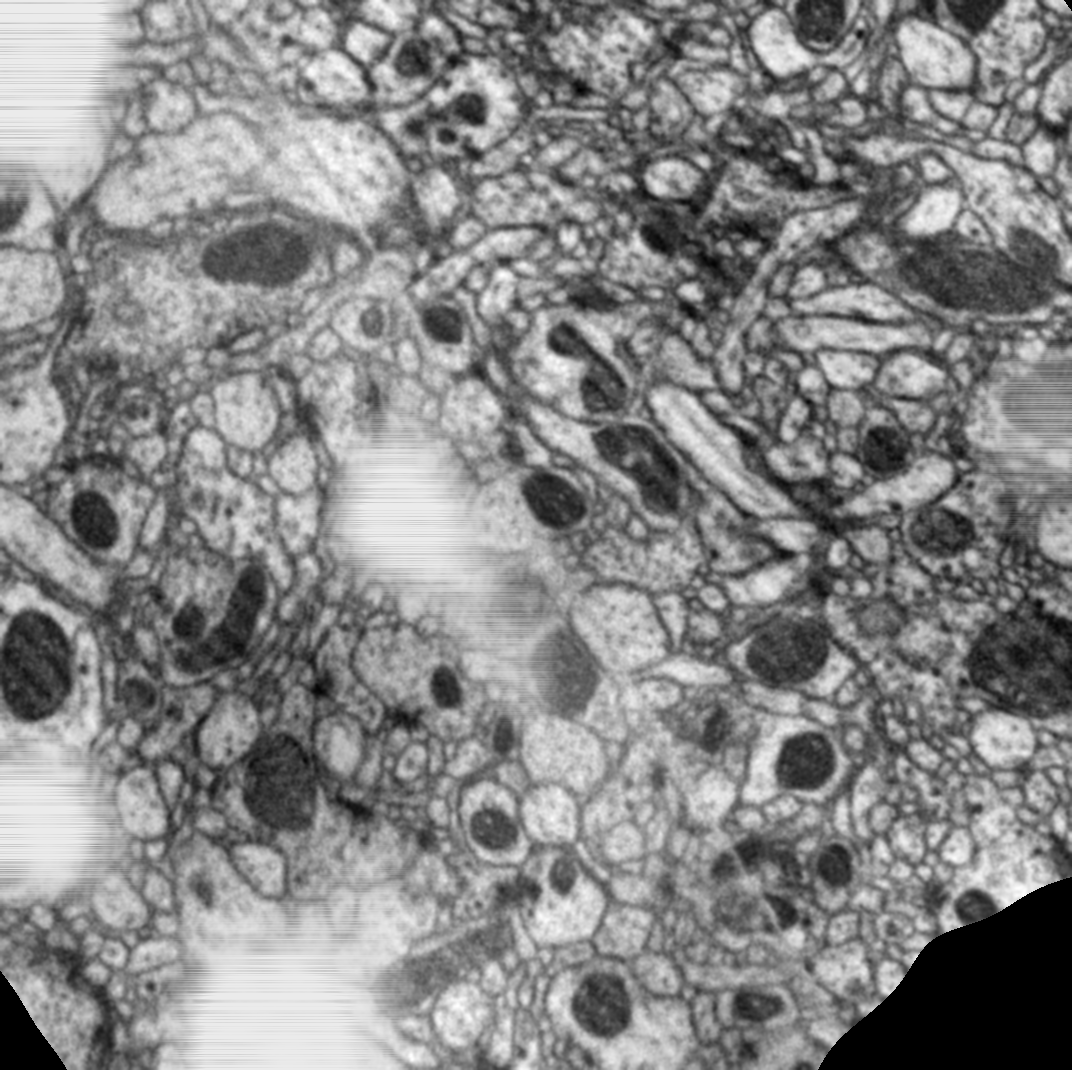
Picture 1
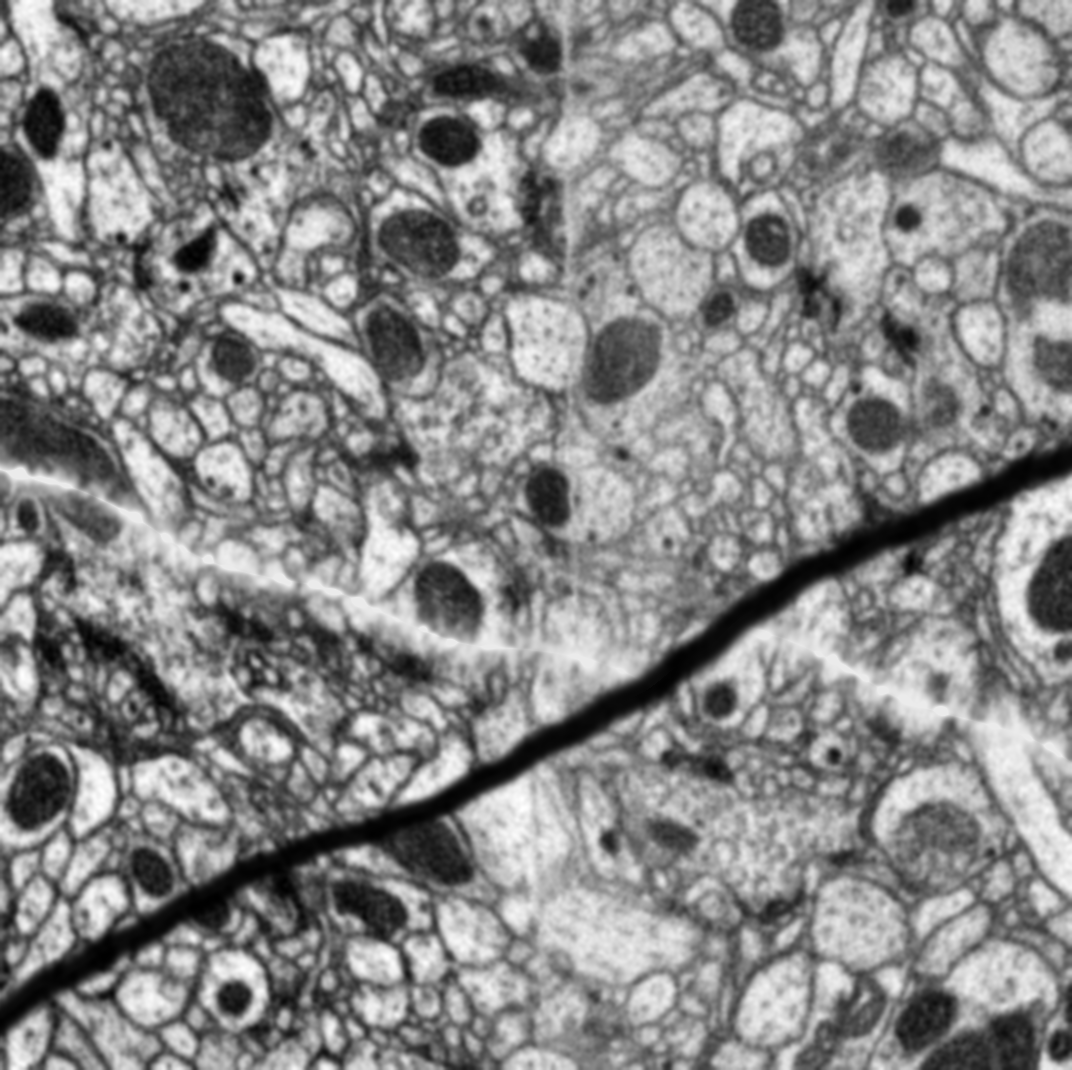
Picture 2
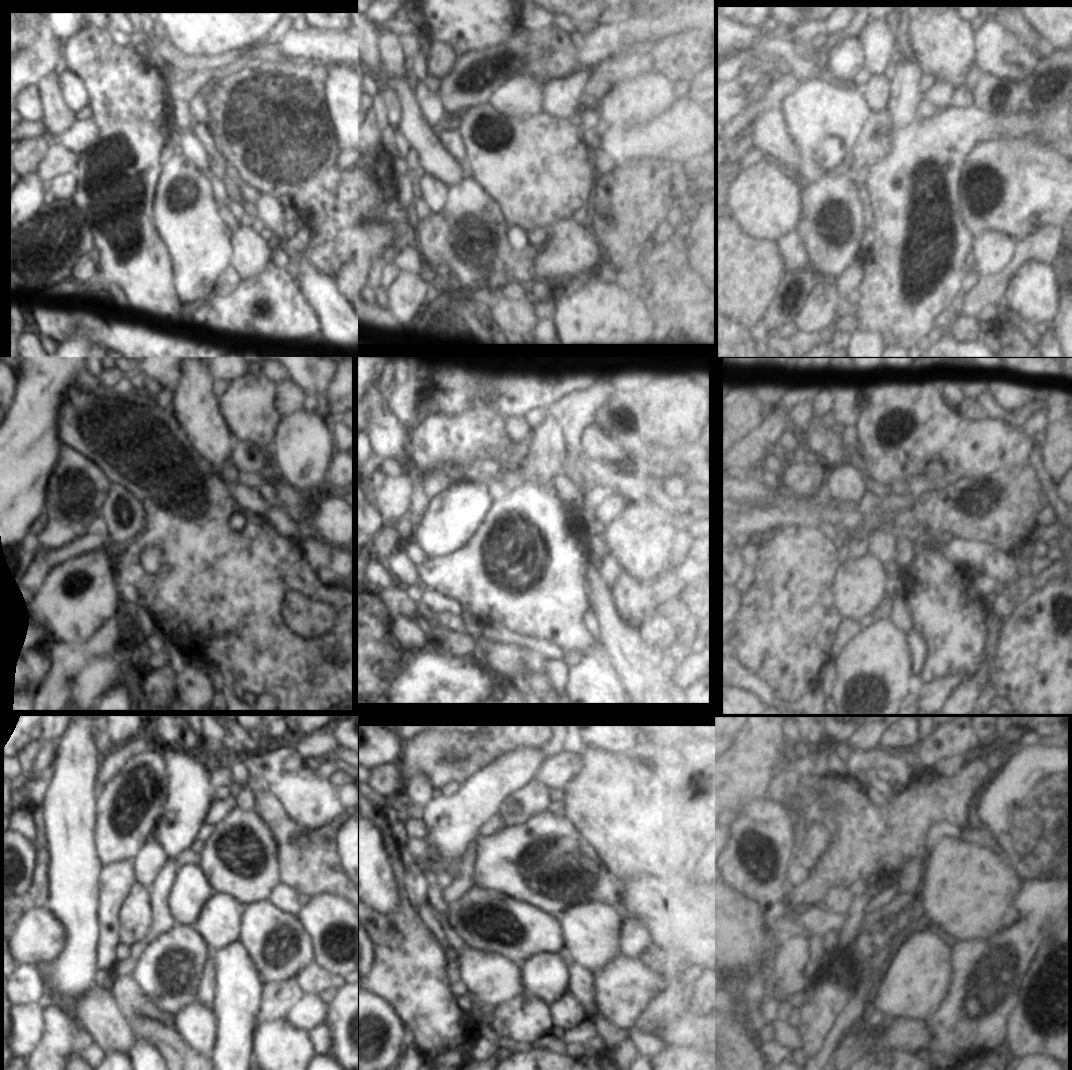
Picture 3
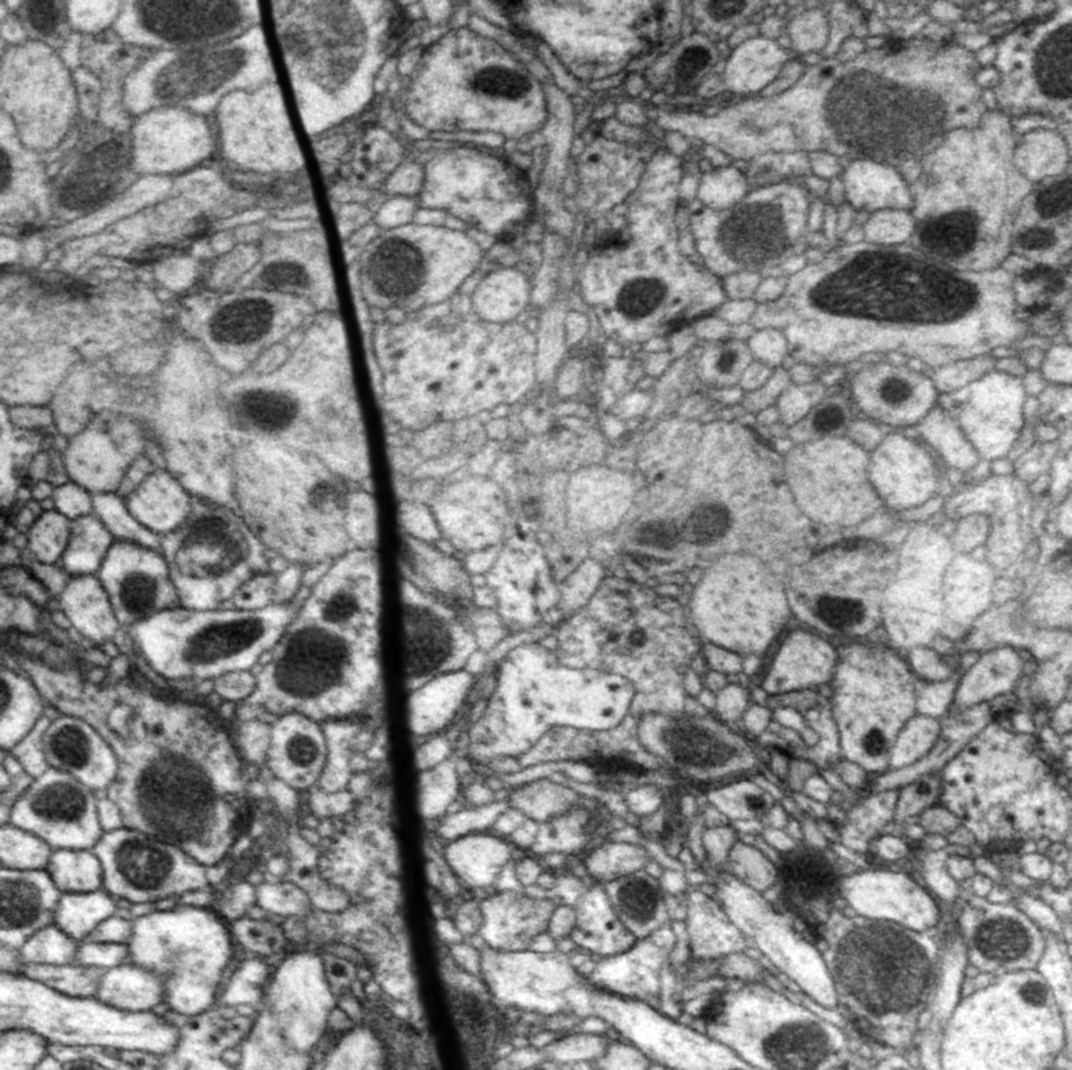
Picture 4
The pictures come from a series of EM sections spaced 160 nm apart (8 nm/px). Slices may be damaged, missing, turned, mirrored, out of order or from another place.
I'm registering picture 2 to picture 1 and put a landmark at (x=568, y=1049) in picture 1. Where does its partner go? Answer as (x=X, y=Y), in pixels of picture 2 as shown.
(x=810, y=15)

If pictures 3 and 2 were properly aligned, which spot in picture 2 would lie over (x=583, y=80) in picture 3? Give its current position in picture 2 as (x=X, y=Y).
(x=531, y=101)

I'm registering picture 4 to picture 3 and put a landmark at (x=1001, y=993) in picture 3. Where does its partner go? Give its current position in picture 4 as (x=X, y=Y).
(x=161, y=71)

